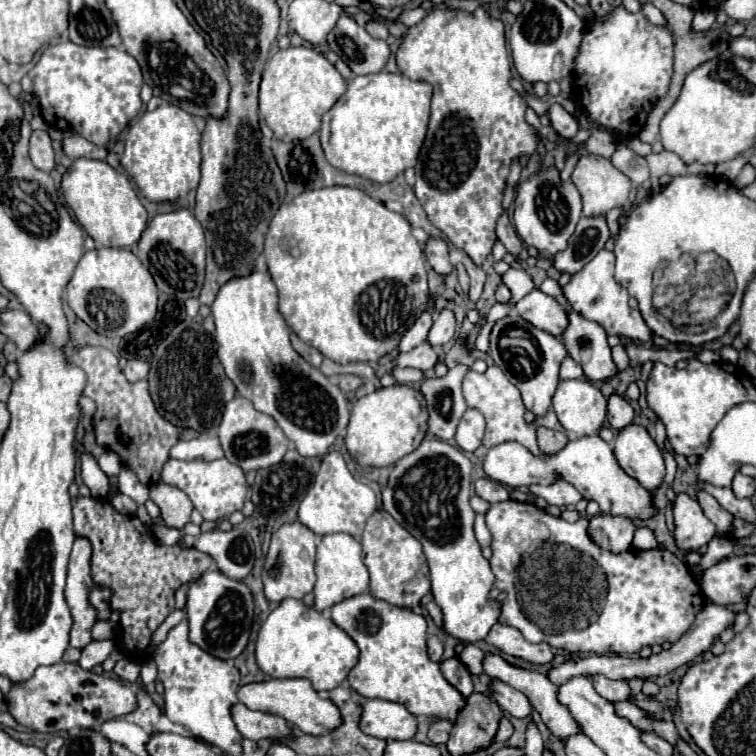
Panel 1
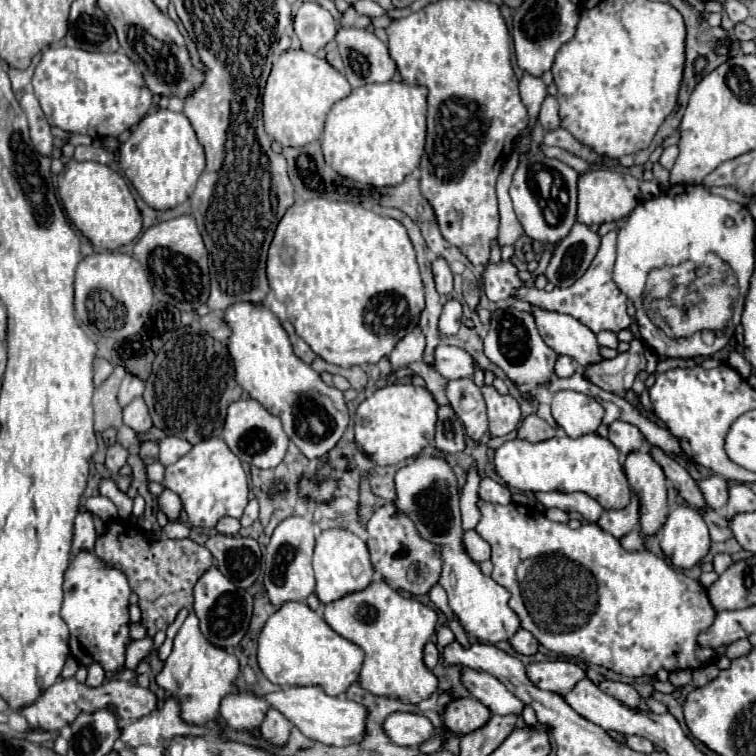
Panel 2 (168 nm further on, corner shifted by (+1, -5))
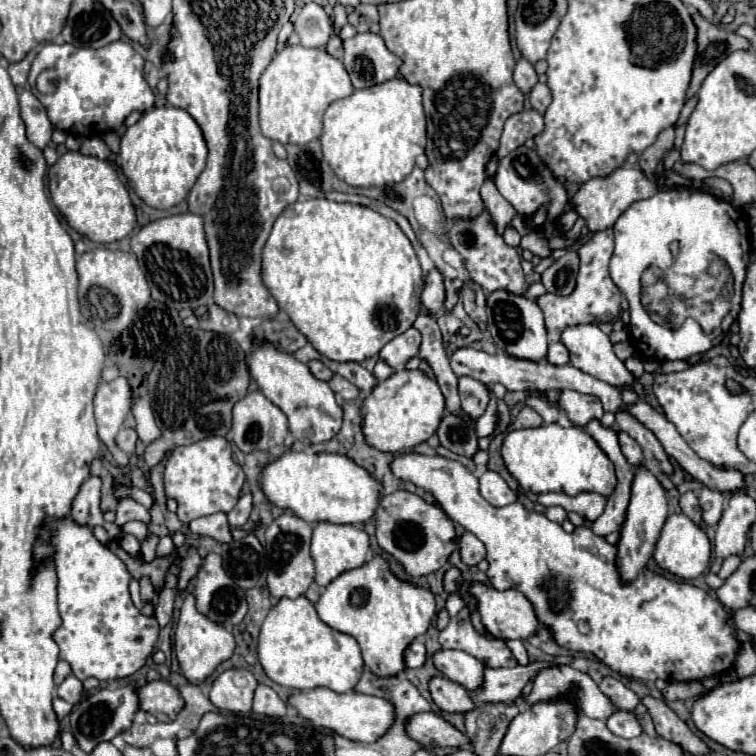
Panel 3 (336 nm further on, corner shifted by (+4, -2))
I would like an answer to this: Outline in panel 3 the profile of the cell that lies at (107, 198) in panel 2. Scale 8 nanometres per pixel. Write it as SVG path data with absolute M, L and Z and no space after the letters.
M68 150L48 170L48 190L54 206L68 226L96 244L122 240L136 228L136 212L130 202L130 194L120 182L118 172L104 160Z

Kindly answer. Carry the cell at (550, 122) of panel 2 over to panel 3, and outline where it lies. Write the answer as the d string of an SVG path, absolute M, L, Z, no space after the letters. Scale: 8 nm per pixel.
M538 82L538 84L532 88L532 92L530 92L530 104L532 104L532 108L534 108L534 110L538 110L540 114L544 114L550 102L552 102L550 88L548 88L546 84Z

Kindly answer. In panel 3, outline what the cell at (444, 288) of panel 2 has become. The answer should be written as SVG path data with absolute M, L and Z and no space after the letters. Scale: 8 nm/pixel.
M432 270L426 276L426 286L420 294L420 300L424 310L428 310L428 314L432 316L436 316L438 310L444 306L444 278L438 270Z

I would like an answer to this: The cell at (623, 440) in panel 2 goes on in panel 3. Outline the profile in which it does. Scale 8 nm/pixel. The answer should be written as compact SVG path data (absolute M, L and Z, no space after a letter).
M618 432L618 434L620 434L620 446L622 446L622 452L624 452L624 456L628 458L628 462L630 462L632 466L640 466L640 464L644 462L644 456L642 456L640 446L638 446L628 434L624 434L624 432Z

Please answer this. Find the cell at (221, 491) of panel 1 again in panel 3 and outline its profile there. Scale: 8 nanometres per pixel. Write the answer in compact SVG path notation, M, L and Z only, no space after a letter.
M212 436L190 446L178 446L166 464L166 496L178 502L178 518L188 524L194 518L214 512L230 512L244 484L242 468L232 460L232 450L226 438Z

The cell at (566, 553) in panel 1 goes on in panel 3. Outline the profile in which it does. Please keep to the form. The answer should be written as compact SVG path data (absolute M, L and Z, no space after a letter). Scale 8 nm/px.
M410 452L394 458L390 468L396 478L428 490L454 522L462 524L484 542L488 552L486 560L490 562L490 570L486 572L490 584L496 590L516 586L532 604L536 604L538 620L554 630L554 638L560 646L576 652L590 652L620 676L638 680L662 678L668 682L692 682L718 676L734 668L740 642L734 636L730 612L702 588L688 582L668 580L650 570L644 570L630 584L620 584L620 574L616 570L616 546L608 544L606 538L592 534L588 526L580 526L568 534L560 524L550 522L544 514L526 510L520 502L504 508L488 504L478 492L478 478L458 460Z

